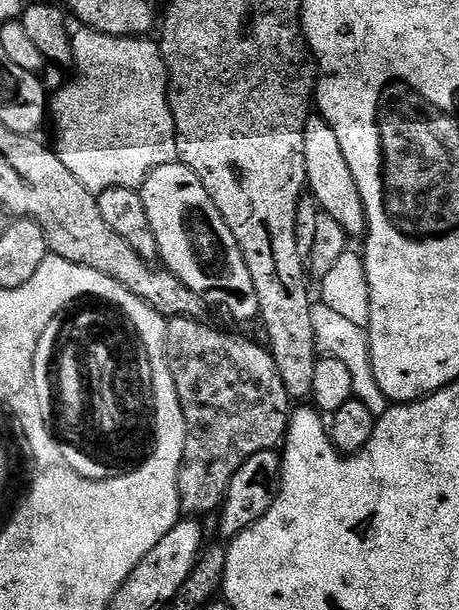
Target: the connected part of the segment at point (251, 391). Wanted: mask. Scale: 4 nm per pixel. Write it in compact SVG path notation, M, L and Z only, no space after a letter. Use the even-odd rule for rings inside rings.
M181 315L169 320L166 352L172 381L176 381L176 393L180 393L180 405L186 418L186 444L178 470L178 496L187 516L213 516L226 500L226 490L240 465L256 453L275 450L285 440L286 430L290 427L292 400L280 377L280 369L276 369L276 361L263 344L261 347L242 335L229 335L218 327L209 327L202 319Z

